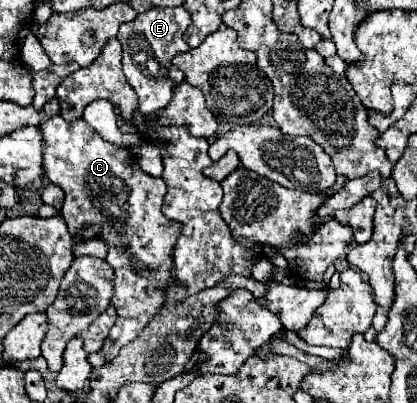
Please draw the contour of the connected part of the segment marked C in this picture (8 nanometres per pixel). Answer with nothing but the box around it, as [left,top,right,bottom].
[40,116,182,364]

